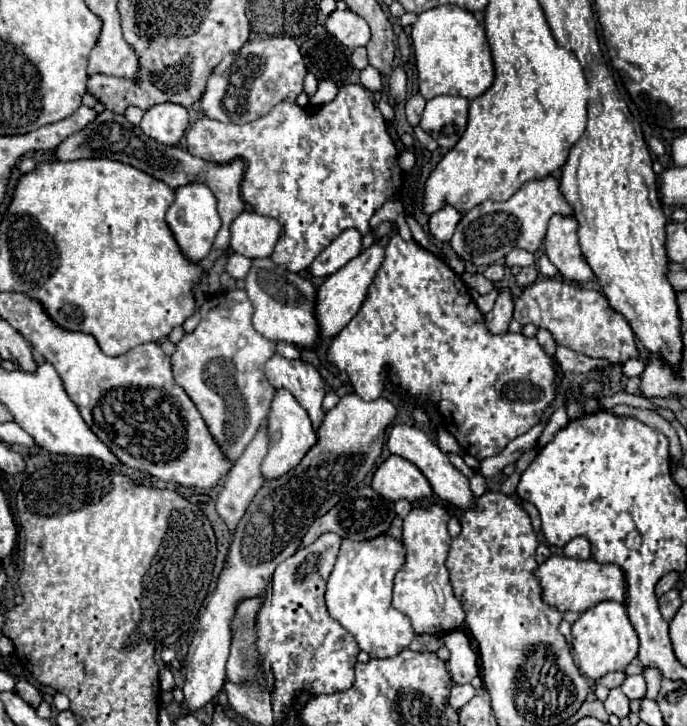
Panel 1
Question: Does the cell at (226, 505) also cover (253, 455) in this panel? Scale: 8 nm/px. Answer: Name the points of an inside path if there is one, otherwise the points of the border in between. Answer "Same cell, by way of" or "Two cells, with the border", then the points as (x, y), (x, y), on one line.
Same cell, by way of (242, 480)

